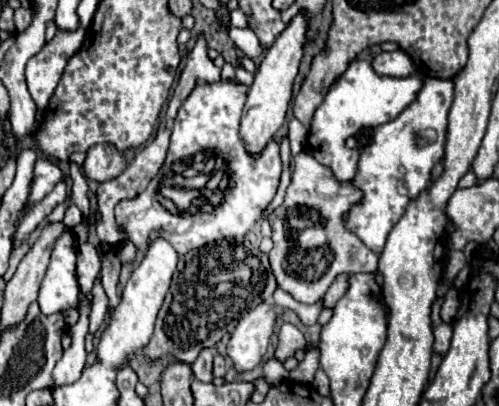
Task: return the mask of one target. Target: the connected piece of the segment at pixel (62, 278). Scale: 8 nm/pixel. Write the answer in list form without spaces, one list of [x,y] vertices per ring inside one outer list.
[[[64,230],[54,244],[50,266],[40,284],[38,304],[44,316],[66,312],[78,306],[78,278],[76,278],[76,238]]]

